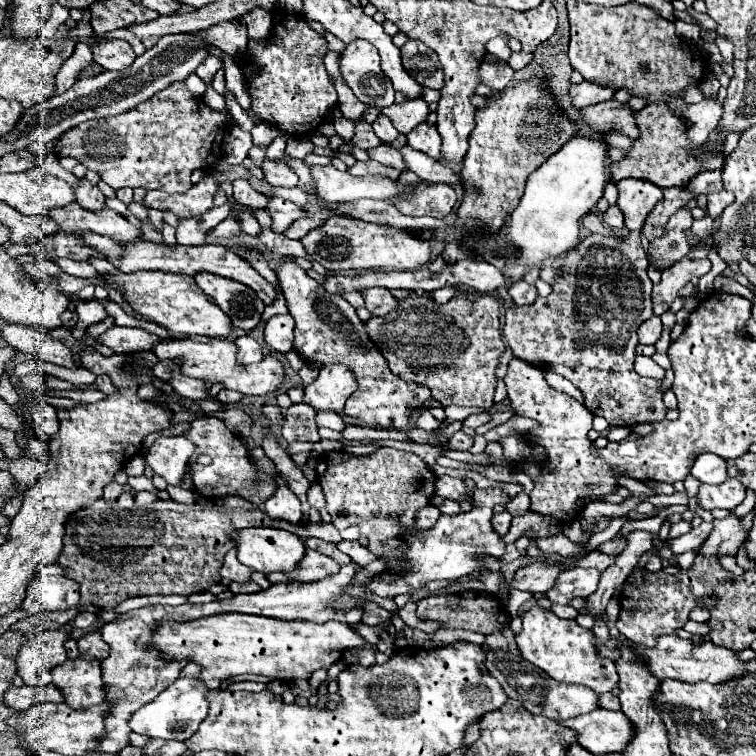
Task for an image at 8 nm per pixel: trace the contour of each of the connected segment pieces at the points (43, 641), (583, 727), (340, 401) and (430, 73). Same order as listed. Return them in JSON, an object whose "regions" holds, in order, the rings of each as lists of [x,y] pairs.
{"regions":[[[[64,625],[52,631],[44,631],[22,645],[16,663],[18,675],[24,679],[24,683],[38,687],[52,683],[52,667],[64,663],[68,657],[64,643],[70,639],[70,631],[74,629],[70,629],[70,625]]],[[[596,709],[582,717],[562,721],[562,725],[574,729],[578,743],[596,755],[622,751],[630,743],[630,737],[634,737],[634,725],[630,725],[630,719],[622,711]]],[[[326,365],[314,383],[304,389],[304,403],[314,411],[342,411],[346,399],[356,391],[354,373],[344,365]]],[[[408,39],[402,51],[402,65],[418,81],[422,87],[430,89],[442,89],[444,85],[444,71],[438,61],[438,55],[420,41]]]]}

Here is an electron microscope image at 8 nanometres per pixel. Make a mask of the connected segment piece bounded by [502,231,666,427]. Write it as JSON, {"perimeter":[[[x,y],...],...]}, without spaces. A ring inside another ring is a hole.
{"perimeter":[[[630,231],[626,237],[614,239],[604,235],[590,235],[576,249],[572,249],[560,267],[562,281],[552,285],[548,297],[536,299],[534,305],[510,307],[502,327],[504,339],[514,357],[532,363],[542,371],[554,371],[574,383],[584,393],[584,405],[604,417],[610,425],[638,425],[662,421],[666,405],[662,403],[660,381],[642,377],[634,371],[634,357],[638,327],[652,317],[652,281],[648,277],[648,259],[640,245],[640,233]]]}

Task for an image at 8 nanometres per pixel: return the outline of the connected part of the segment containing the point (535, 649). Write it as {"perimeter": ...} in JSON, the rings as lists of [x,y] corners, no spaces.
{"perimeter":[[[530,605],[522,615],[522,631],[516,635],[518,649],[526,661],[546,671],[552,679],[562,683],[580,683],[596,693],[612,691],[618,683],[618,673],[614,661],[606,661],[604,657],[598,657],[598,649],[594,645],[596,637],[592,629],[580,627],[576,621],[566,621],[556,617],[552,611]]]}

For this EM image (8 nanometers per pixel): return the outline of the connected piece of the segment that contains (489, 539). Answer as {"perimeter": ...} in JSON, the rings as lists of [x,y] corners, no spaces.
{"perimeter":[[[472,507],[466,513],[458,515],[440,515],[436,525],[426,531],[404,533],[404,541],[408,543],[408,551],[402,553],[402,559],[408,561],[408,569],[398,581],[382,581],[374,579],[368,587],[380,597],[396,597],[400,593],[410,593],[432,579],[458,579],[460,575],[470,575],[478,565],[482,565],[482,557],[500,557],[504,553],[504,539],[492,527],[494,511],[490,507]]]}

